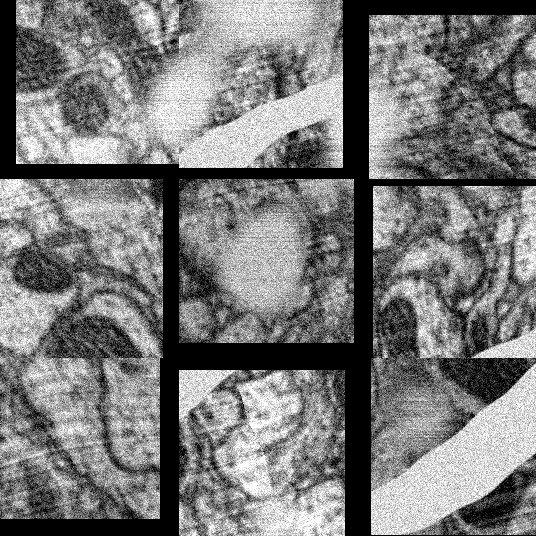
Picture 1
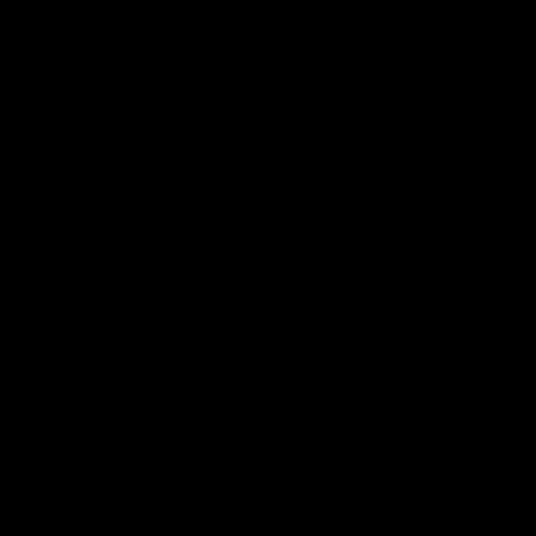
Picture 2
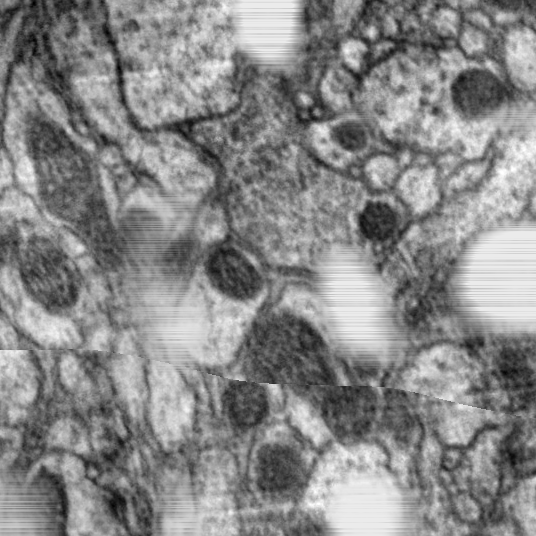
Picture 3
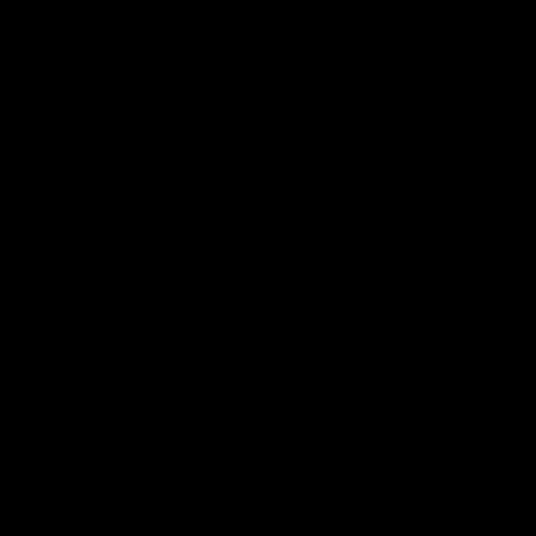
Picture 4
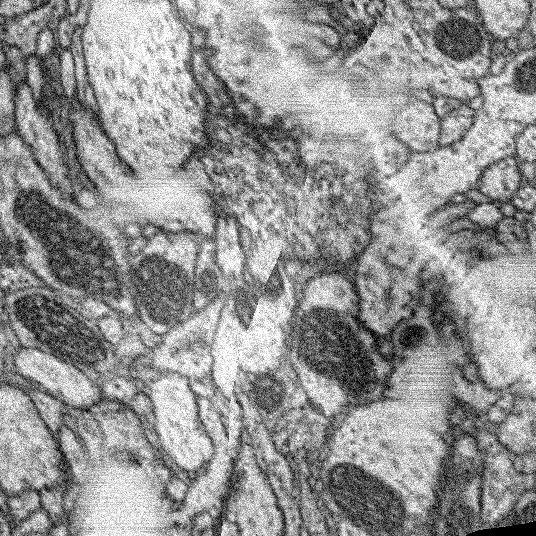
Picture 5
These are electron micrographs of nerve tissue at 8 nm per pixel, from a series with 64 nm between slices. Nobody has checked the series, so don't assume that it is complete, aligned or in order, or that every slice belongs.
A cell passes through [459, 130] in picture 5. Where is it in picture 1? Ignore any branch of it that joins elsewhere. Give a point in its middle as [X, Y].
[299, 299]

